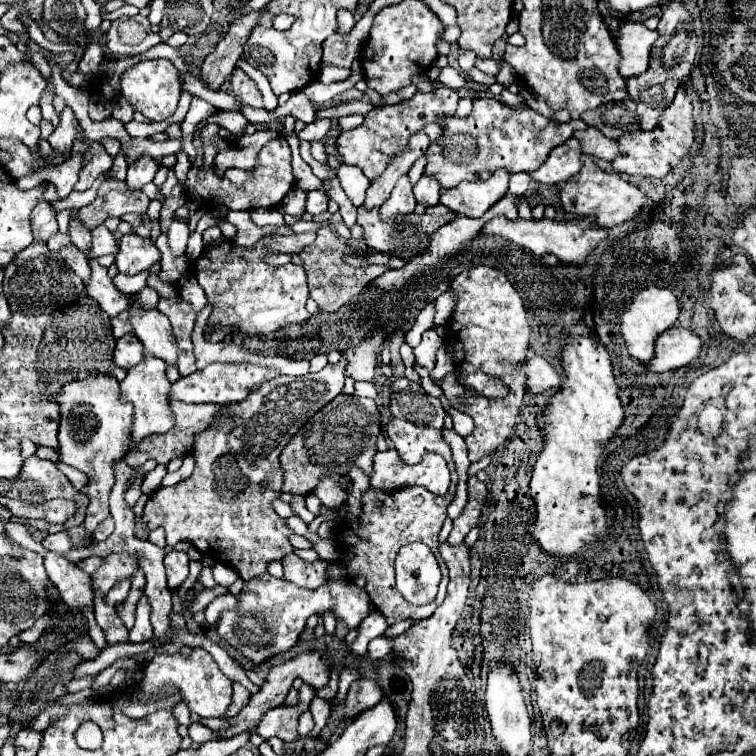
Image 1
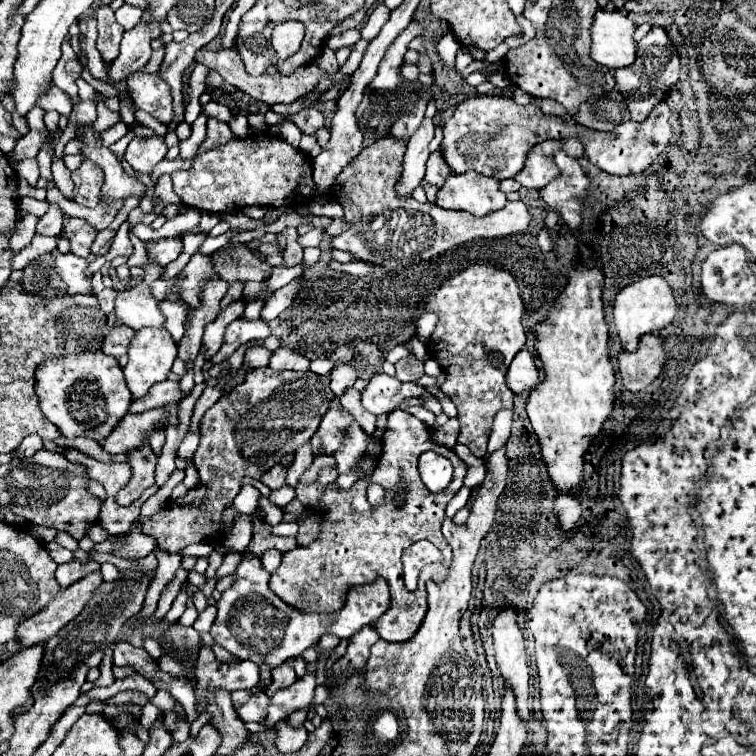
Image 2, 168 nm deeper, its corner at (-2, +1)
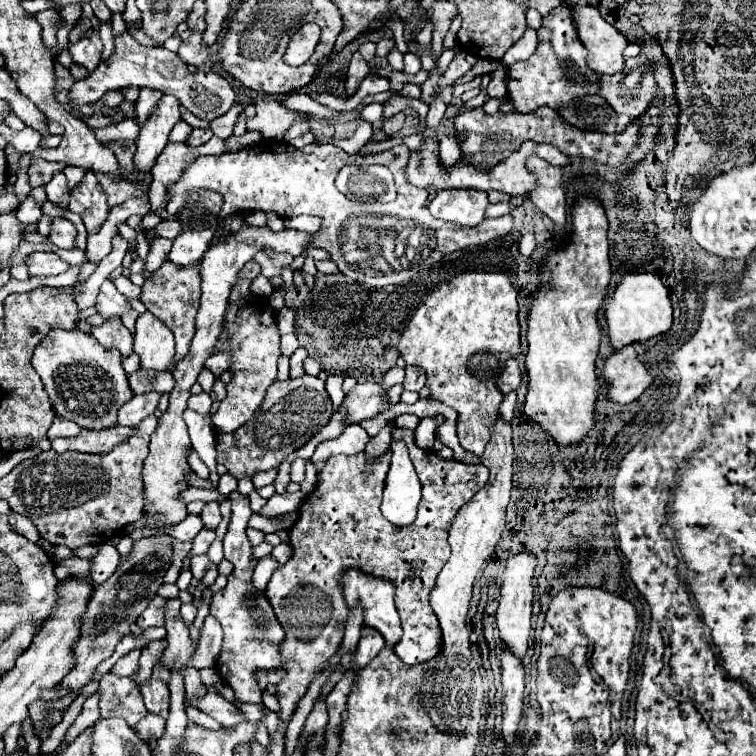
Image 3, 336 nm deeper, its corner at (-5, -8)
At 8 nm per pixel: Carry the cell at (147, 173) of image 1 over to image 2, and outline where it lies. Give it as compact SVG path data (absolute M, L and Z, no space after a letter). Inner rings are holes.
M134 136L126 148L126 162L144 174L150 174L152 168L166 156L168 146L162 136Z

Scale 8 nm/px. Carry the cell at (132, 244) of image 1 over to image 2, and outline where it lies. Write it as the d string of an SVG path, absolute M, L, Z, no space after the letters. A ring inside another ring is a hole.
M164 238L148 246L148 254L162 266L174 262L182 252L182 238Z

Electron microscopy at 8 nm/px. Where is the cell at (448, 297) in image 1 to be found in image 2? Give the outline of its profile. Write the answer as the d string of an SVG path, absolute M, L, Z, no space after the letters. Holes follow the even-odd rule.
M432 312L422 314L420 320L416 322L416 328L418 328L418 334L416 334L416 336L418 336L422 342L428 342L434 326L436 326L436 314L432 314Z

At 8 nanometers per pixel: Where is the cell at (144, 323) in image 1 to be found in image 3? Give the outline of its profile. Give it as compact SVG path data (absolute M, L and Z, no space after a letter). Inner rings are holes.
M105 281L101 285L99 297L97 297L97 307L105 319L111 319L111 317L121 319L125 313L131 311L131 303L117 289L111 289L111 281Z

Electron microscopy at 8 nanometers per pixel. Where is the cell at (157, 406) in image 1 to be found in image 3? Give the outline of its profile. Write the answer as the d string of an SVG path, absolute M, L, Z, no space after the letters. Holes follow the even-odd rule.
M153 313L137 317L133 351L141 357L141 369L145 371L171 371L175 367L173 333Z

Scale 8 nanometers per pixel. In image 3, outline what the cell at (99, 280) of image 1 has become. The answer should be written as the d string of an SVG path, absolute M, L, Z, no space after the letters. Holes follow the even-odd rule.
M31 253L25 261L25 265L29 267L29 275L37 275L37 277L55 277L65 273L71 265L65 263L63 259L59 259L57 253Z

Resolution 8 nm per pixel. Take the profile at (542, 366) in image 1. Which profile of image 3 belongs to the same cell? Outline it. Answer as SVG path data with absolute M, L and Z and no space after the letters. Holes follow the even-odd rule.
M509 359L505 363L505 371L497 379L497 387L501 389L501 393L511 393L517 391L521 383L523 383L523 371L519 369L519 363L515 359Z

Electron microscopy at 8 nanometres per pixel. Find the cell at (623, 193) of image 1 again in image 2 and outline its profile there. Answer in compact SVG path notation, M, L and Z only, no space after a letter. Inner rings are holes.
M562 150L554 154L554 164L558 166L560 176L544 186L540 190L540 196L550 206L550 210L560 214L560 218L570 228L578 228L582 222L582 208L578 206L578 198L588 194L588 178L582 172L578 160L566 156Z

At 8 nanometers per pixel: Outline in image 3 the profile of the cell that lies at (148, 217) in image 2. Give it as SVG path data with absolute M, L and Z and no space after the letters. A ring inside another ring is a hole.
M169 219L169 221L159 223L155 229L157 229L157 233L159 233L161 237L175 239L175 237L181 233L181 229L183 229L183 227L181 227L181 223L179 223L179 221L171 221L171 219Z

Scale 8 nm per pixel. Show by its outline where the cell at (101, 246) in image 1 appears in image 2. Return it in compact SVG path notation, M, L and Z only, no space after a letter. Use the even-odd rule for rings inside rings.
M68 218L68 222L66 222L62 232L70 240L70 250L76 256L82 256L82 258L90 256L90 244L96 238L96 230L90 228L90 224L86 224L86 220L82 220L82 218Z

